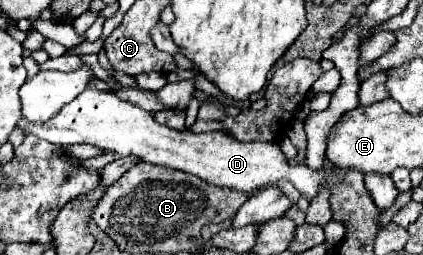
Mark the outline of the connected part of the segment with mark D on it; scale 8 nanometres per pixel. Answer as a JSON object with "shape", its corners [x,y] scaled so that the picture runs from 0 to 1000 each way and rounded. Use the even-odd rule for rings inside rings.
{"shape":[[[206,337],[177,392],[154,408],[121,471],[102,486],[73,486],[50,463],[40,494],[135,573],[201,557],[239,588],[277,596],[286,612],[319,604],[338,635],[461,682],[494,722],[508,722],[522,737],[551,737],[589,761],[612,737],[645,729],[664,706],[678,706],[712,753],[712,769],[721,769],[735,792],[759,737],[783,745],[787,722],[801,722],[811,706],[811,682],[797,667],[773,667],[773,659],[735,667],[716,635],[683,643],[683,627],[674,620],[655,557],[579,565],[527,518],[456,525],[442,510],[395,502],[366,478],[362,447],[343,439],[338,424],[324,424],[319,408],[305,408],[300,392],[267,376],[267,361],[239,361],[234,345],[220,345],[220,337]]]}

